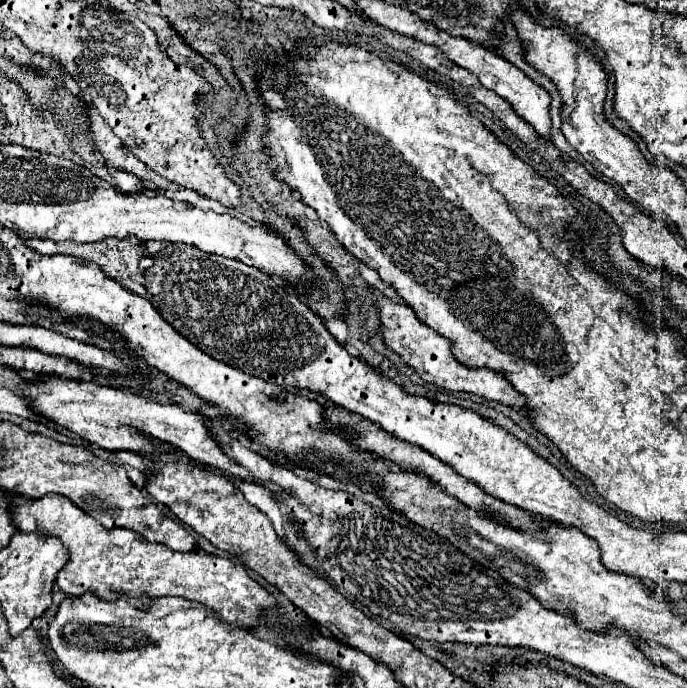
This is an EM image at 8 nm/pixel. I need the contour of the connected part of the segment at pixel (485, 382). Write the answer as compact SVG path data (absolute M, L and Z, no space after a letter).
M413 314L413 328L397 328L393 324L383 324L383 316L379 316L379 330L381 330L381 338L385 346L391 348L395 354L399 354L405 366L411 366L423 382L437 384L451 392L477 394L487 400L495 400L505 406L511 406L511 408L525 406L525 398L521 398L521 394L517 394L517 390L513 390L513 386L509 386L509 382L501 378L501 374L493 370L485 370L485 368L465 368L461 362L457 362L451 354L451 342L441 338L435 330L429 330L429 326L423 326L415 318L415 314Z

